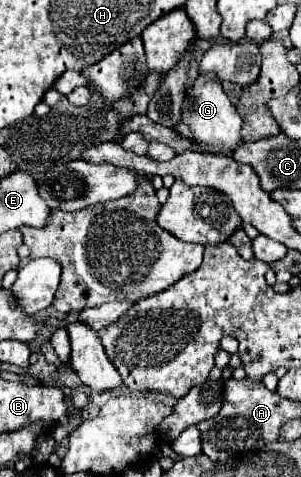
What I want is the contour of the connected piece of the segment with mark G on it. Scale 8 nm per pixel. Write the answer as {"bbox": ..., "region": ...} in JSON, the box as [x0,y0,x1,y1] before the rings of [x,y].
{"bbox":[176,73,242,155],"region":[[[212,73],[198,75],[192,87],[188,87],[188,97],[182,109],[182,121],[176,127],[176,131],[180,135],[192,137],[200,145],[212,147],[212,153],[216,155],[230,155],[242,143],[240,129],[242,129],[242,119],[236,107],[230,103],[228,95],[224,93],[220,79],[216,79],[216,75]]]}

